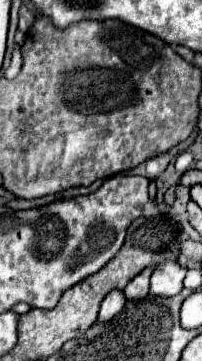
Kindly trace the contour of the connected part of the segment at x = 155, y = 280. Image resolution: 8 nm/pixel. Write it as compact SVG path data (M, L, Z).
M162 264L154 268L150 276L150 296L162 296L172 298L182 290L182 280L186 276L186 268L180 264Z

